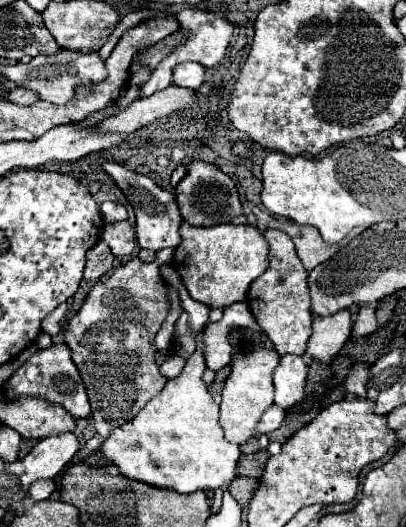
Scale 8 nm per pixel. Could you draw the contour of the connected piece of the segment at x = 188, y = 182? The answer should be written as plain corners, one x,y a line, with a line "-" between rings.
199,159
187,165
187,175
175,187
175,199
179,203
183,219
195,227
213,227
213,225
229,223
235,217
243,215
243,205
239,201
239,193
233,179
215,165

